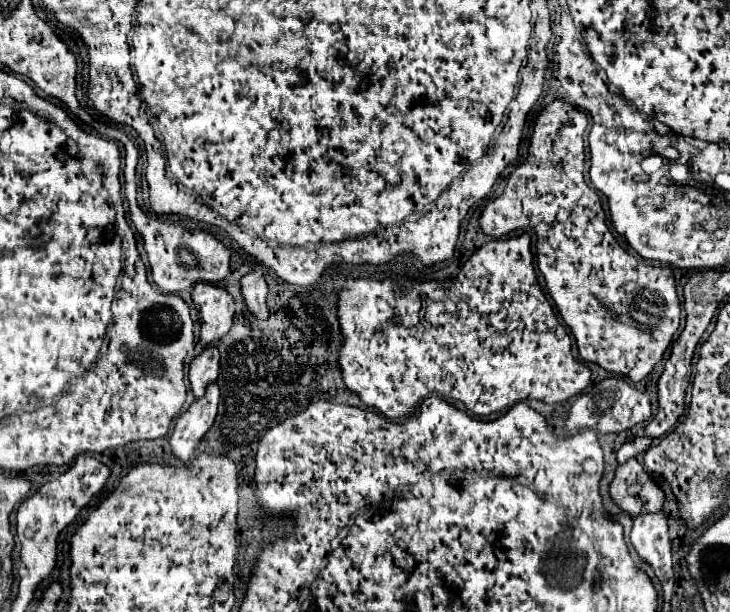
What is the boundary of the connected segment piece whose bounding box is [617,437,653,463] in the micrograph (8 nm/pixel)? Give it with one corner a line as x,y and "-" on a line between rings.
637,437
629,443
625,443
617,453
617,463
627,463
629,459
643,455
651,443
653,443
653,439
649,439
649,437

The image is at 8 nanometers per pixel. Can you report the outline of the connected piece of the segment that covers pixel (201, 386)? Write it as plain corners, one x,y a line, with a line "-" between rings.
207,347
189,365
189,383
195,399
201,399
201,395
205,395
207,385
215,383
217,375
219,375
219,351
215,347

